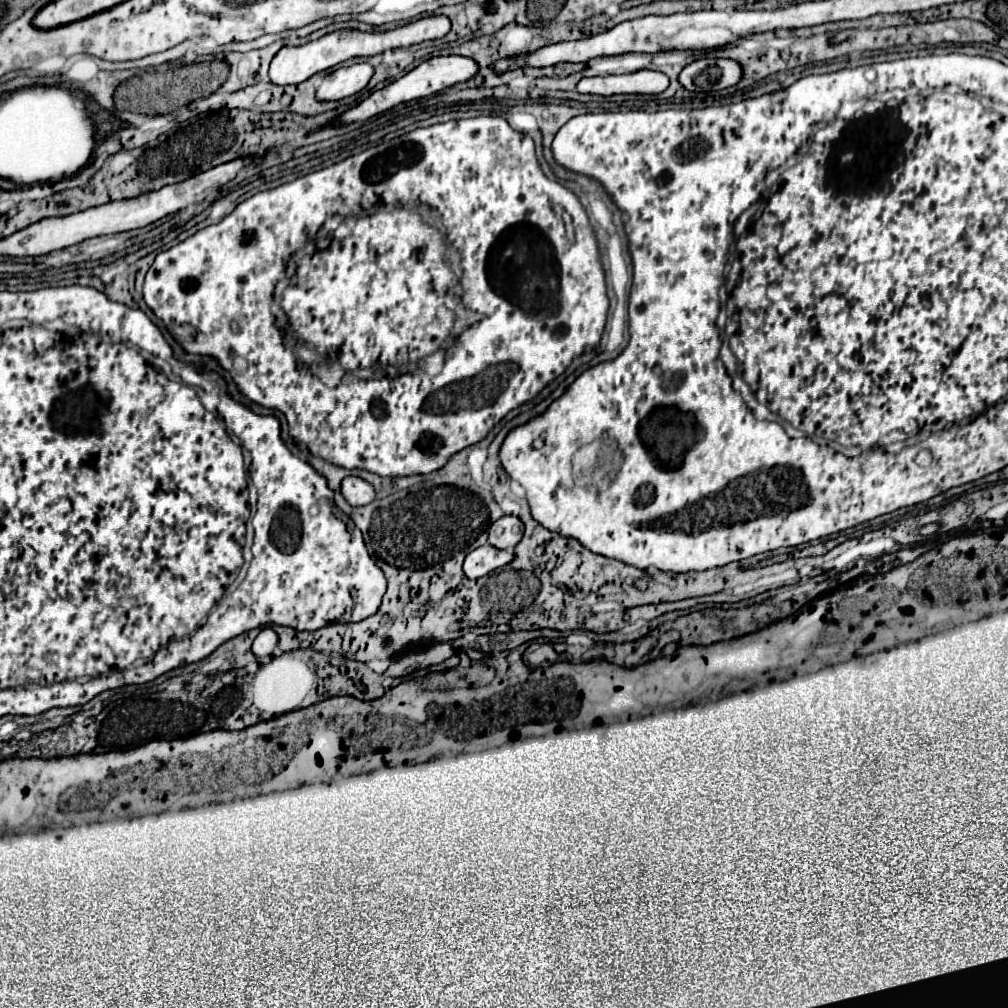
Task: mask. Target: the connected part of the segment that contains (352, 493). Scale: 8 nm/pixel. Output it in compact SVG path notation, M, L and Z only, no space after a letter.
M348 476L348 478L344 478L340 490L342 490L342 496L346 498L346 502L348 502L350 506L370 504L370 502L374 500L374 496L376 496L374 488L372 488L368 482L364 482L362 478L358 478L358 476Z

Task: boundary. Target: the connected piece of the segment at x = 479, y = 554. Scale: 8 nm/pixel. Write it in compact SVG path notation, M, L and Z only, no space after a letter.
M484 544L470 552L464 560L464 574L468 578L482 578L514 560L514 554L508 550L498 550L492 544Z

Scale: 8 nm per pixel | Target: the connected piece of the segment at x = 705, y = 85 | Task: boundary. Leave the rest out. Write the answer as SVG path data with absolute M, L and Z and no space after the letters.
M704 58L688 64L678 82L690 92L716 92L740 82L740 64L724 58Z

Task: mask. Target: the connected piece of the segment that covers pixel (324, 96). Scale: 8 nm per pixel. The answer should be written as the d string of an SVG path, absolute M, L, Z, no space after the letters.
M366 62L354 64L354 66L342 66L330 72L322 80L316 96L318 100L340 100L340 98L352 96L360 92L362 88L366 88L372 74L374 74L374 68Z

